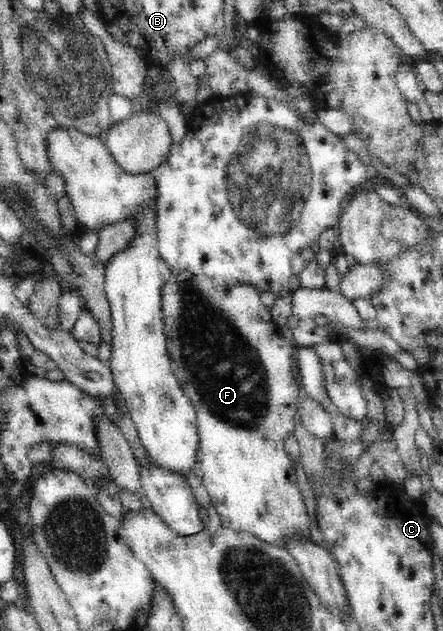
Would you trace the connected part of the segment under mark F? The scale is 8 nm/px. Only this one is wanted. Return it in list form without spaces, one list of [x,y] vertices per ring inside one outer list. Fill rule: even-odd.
[[[170,268],[170,278],[164,280],[161,298],[161,314],[164,322],[164,333],[166,333],[166,348],[170,355],[172,372],[176,375],[186,396],[190,398],[197,414],[198,435],[200,435],[200,455],[196,476],[200,478],[205,486],[211,504],[216,508],[222,522],[221,527],[236,532],[248,532],[254,539],[265,544],[270,544],[280,549],[286,549],[289,541],[295,539],[304,543],[312,543],[312,532],[310,532],[310,516],[306,510],[304,498],[300,488],[296,485],[295,464],[292,457],[285,449],[285,440],[288,434],[294,430],[294,413],[296,396],[298,396],[297,384],[293,378],[293,366],[289,359],[290,351],[287,341],[284,341],[277,332],[278,327],[272,320],[270,309],[262,305],[260,291],[255,286],[240,283],[238,281],[218,275],[198,275],[190,269]]]

